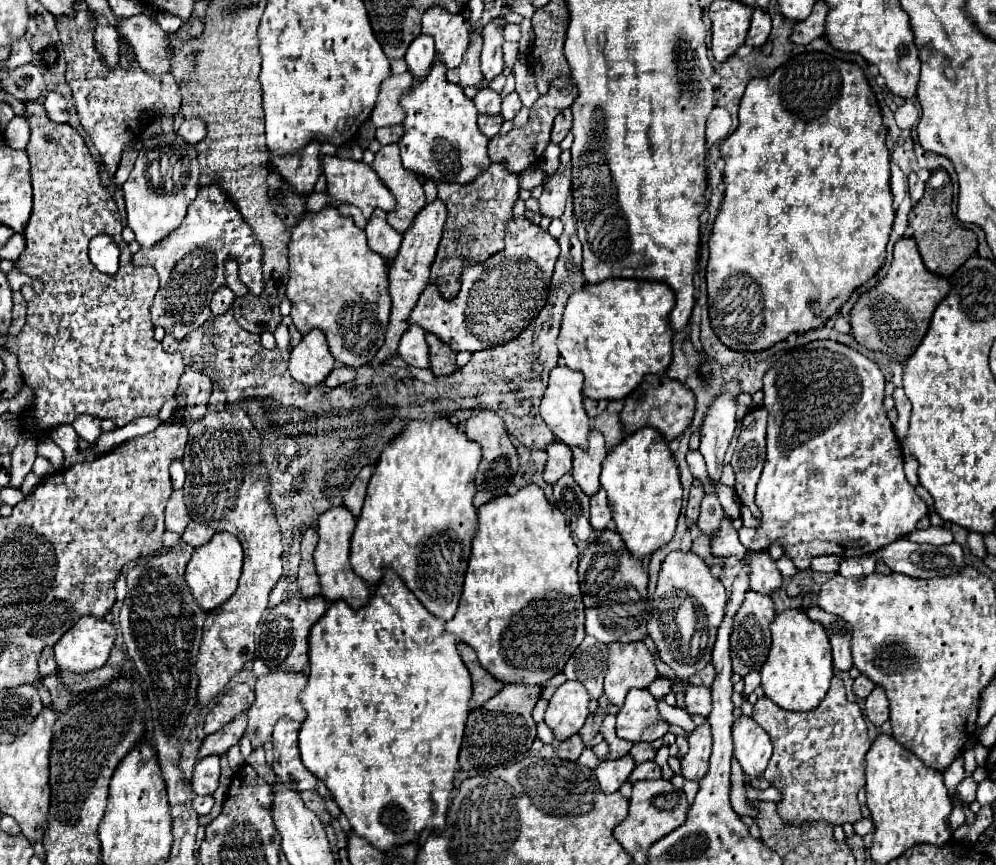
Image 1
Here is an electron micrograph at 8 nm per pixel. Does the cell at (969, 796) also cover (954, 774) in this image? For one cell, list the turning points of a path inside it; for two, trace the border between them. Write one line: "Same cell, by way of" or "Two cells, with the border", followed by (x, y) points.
Two cells, with the border (960, 802), (960, 799), (957, 796), (954, 796), (954, 792), (957, 788), (957, 785), (965, 777)

